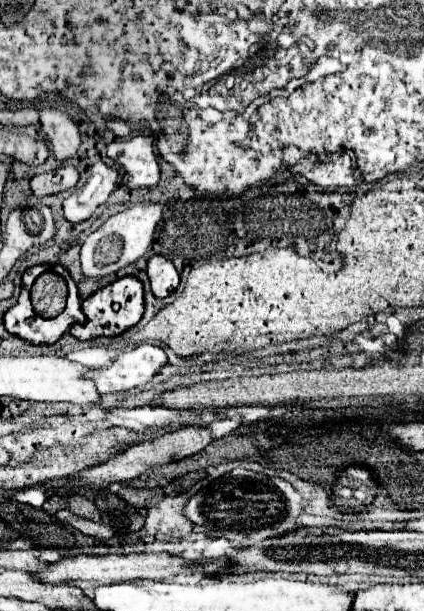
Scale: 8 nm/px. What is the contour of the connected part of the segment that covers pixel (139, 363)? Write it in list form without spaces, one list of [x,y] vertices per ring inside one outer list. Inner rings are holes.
[[[138,345],[130,353],[122,353],[112,367],[88,371],[88,379],[96,383],[100,393],[128,393],[144,387],[168,363],[166,353],[156,345]]]

